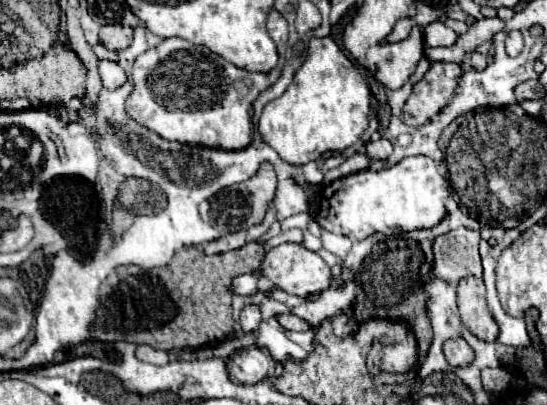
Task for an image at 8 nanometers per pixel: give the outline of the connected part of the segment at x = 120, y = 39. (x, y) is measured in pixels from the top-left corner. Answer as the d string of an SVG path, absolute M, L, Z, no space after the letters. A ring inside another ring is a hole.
M103 25L99 31L99 41L109 51L123 51L133 41L133 29L125 25Z

